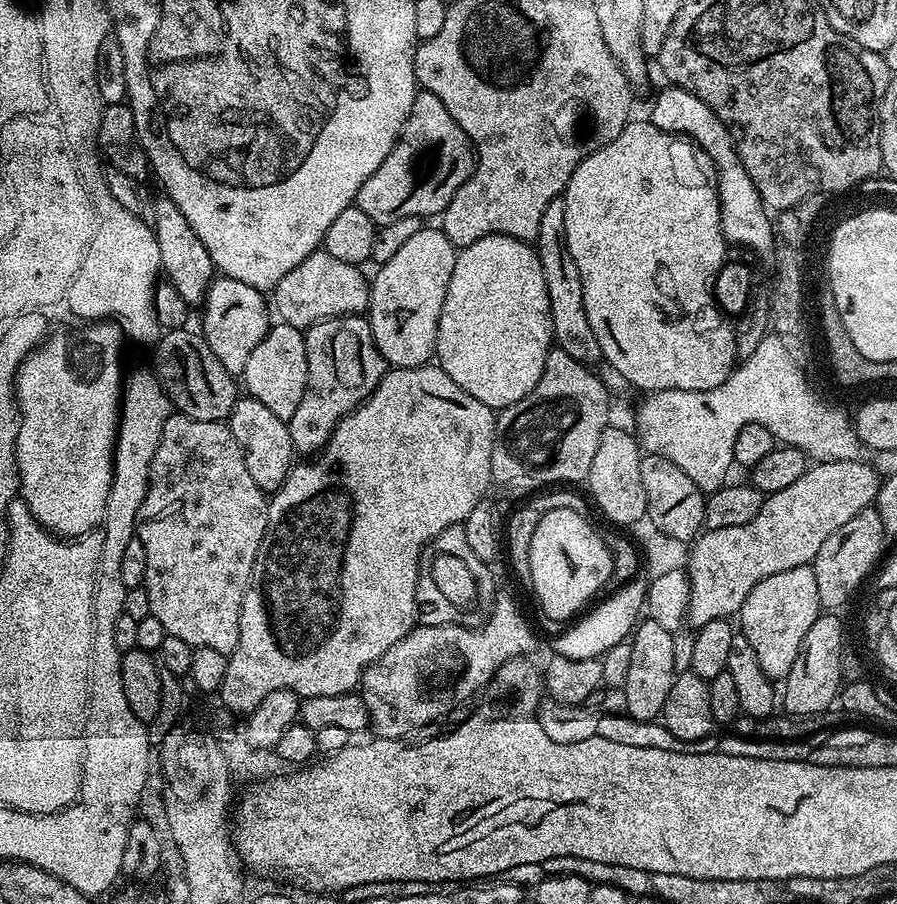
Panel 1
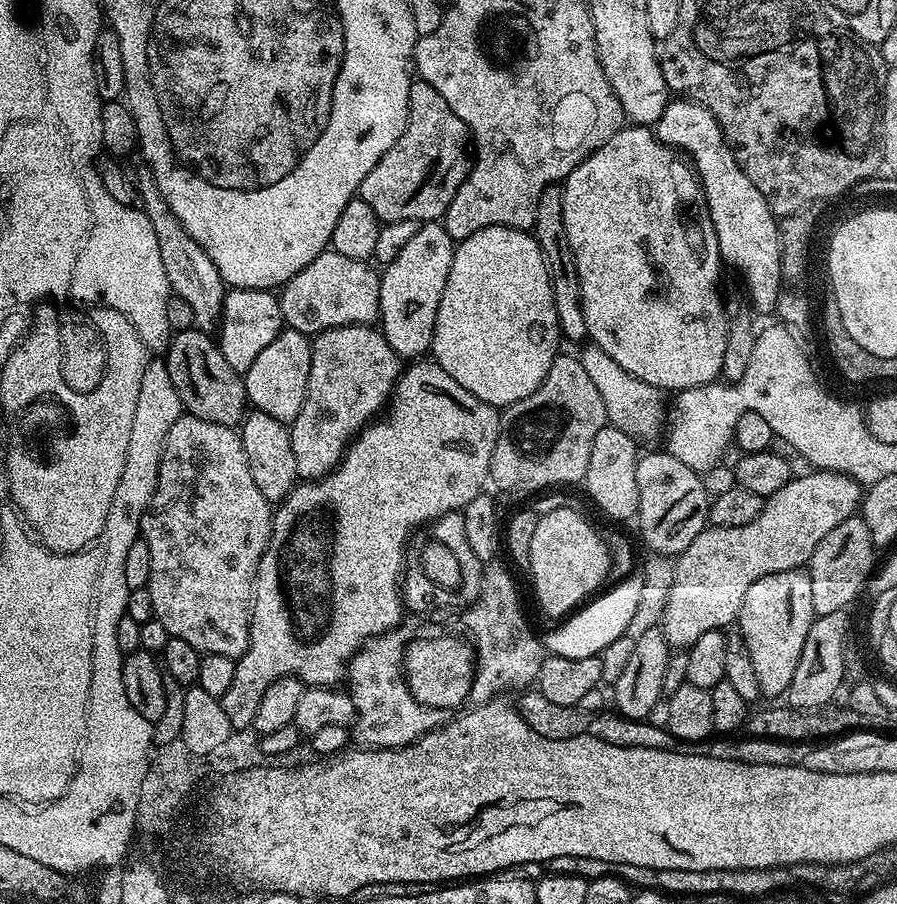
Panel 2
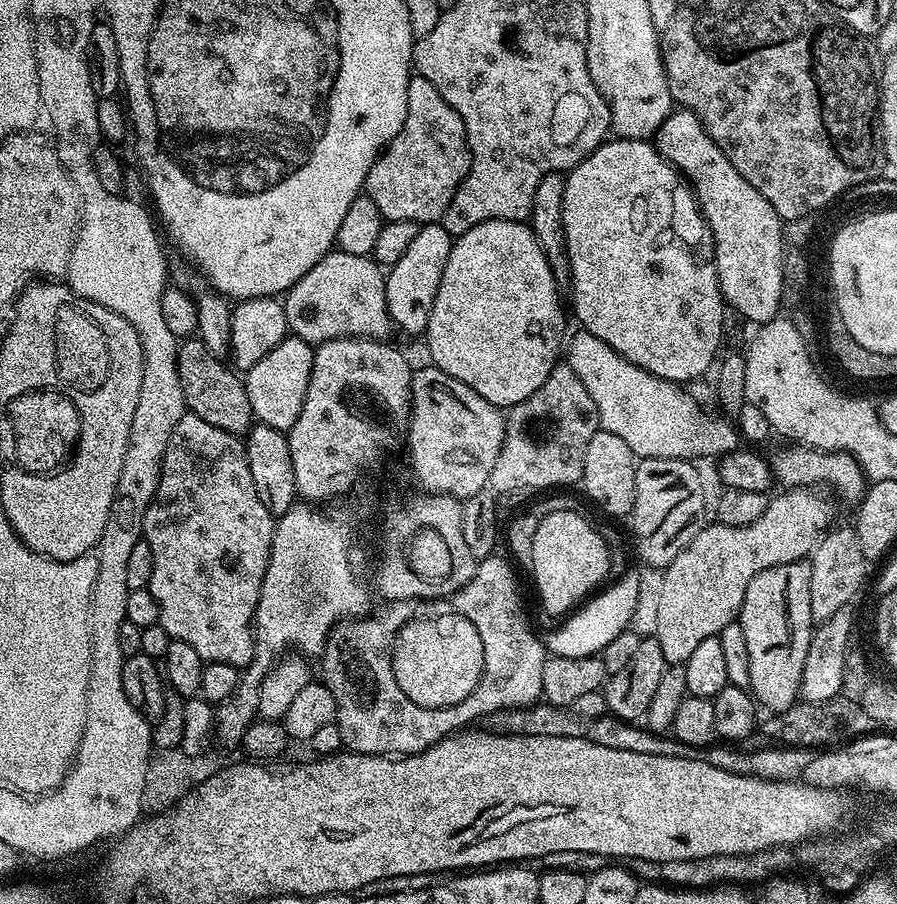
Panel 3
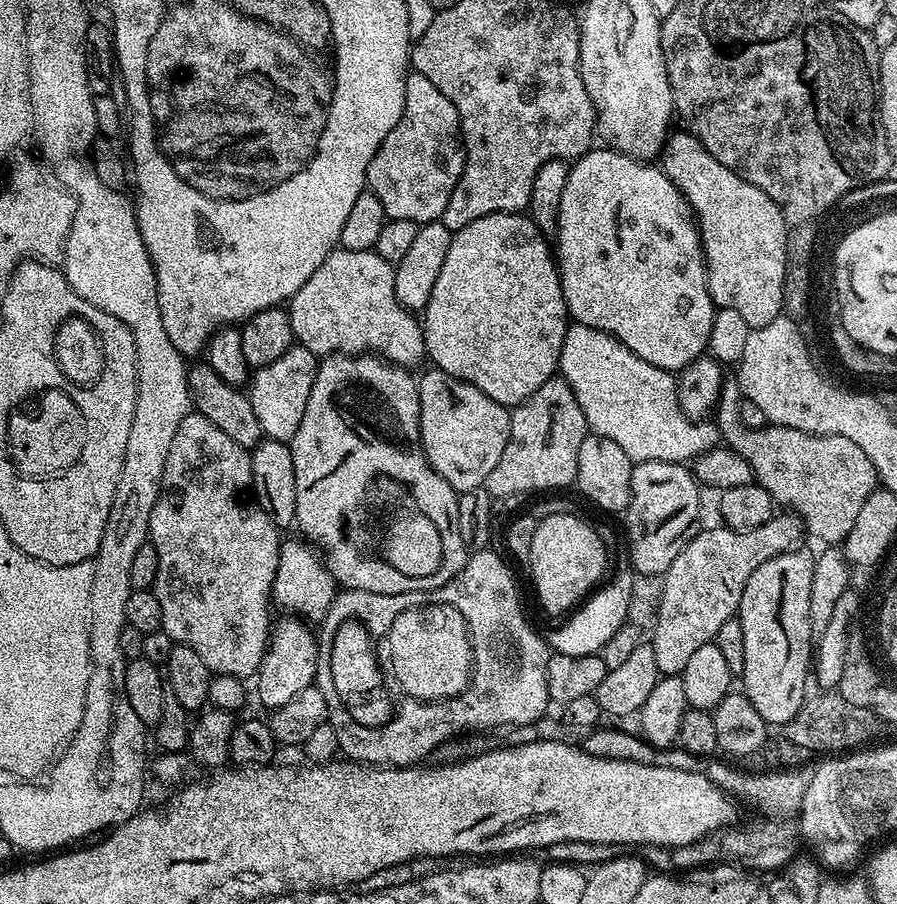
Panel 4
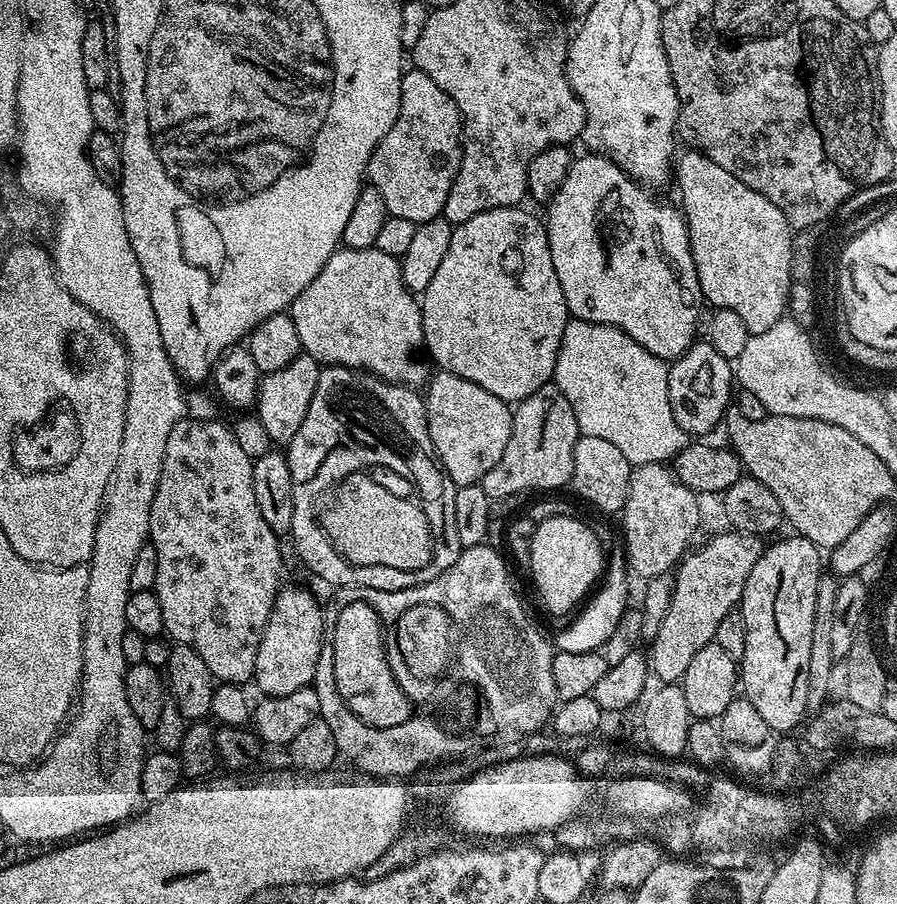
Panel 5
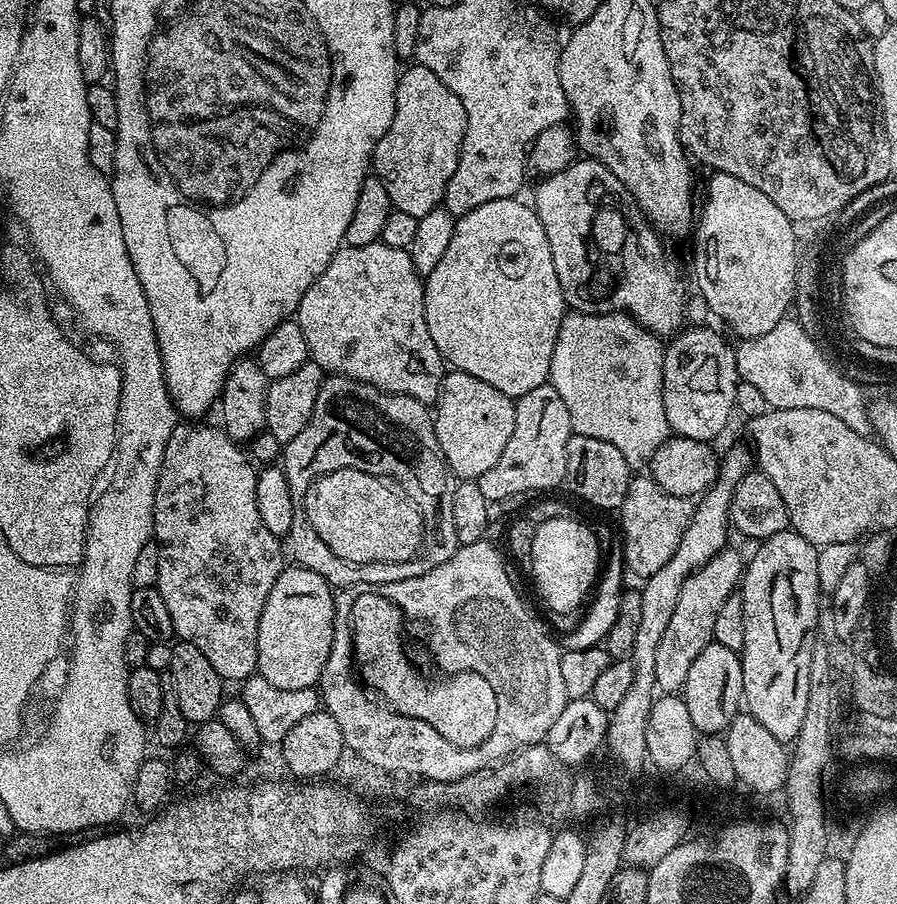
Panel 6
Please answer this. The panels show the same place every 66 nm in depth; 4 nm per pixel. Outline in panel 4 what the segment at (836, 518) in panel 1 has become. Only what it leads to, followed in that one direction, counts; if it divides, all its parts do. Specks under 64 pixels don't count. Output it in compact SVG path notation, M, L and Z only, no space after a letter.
M795 514L773 515L766 526L739 532L717 526L705 532L697 531L688 544L670 562L662 577L660 598L656 605L656 623L650 629L650 643L654 662L665 676L679 676L686 670L686 662L701 646L713 643L718 629L740 611L742 590L750 582L750 574L770 558L797 547L805 527Z

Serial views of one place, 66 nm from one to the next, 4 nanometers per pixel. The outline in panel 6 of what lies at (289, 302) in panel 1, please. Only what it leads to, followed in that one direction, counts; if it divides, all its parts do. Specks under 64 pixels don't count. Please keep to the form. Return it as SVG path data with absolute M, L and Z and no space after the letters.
M379 242L370 246L354 246L353 248L341 246L334 254L332 261L326 266L326 270L322 270L320 277L312 283L310 290L306 290L306 294L302 294L302 302L296 308L294 319L297 326L302 330L302 334L306 334L306 346L311 363L317 364L318 367L324 369L325 373L345 376L351 380L374 386L383 392L393 392L399 396L409 396L429 406L435 405L436 399L440 396L440 387L444 381L446 365L442 354L438 354L438 346L434 346L434 338L430 338L430 330L426 330L424 280L416 271L411 251L394 250L394 246L386 246Z

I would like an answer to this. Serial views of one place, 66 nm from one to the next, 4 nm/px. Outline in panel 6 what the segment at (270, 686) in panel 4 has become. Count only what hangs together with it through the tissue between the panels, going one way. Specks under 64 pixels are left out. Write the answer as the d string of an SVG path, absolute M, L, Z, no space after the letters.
M299 566L285 567L278 582L274 582L258 622L256 659L256 672L270 686L278 686L278 690L306 690L319 685L326 654L330 654L338 611L332 592L333 585L328 581L314 574L314 570Z

